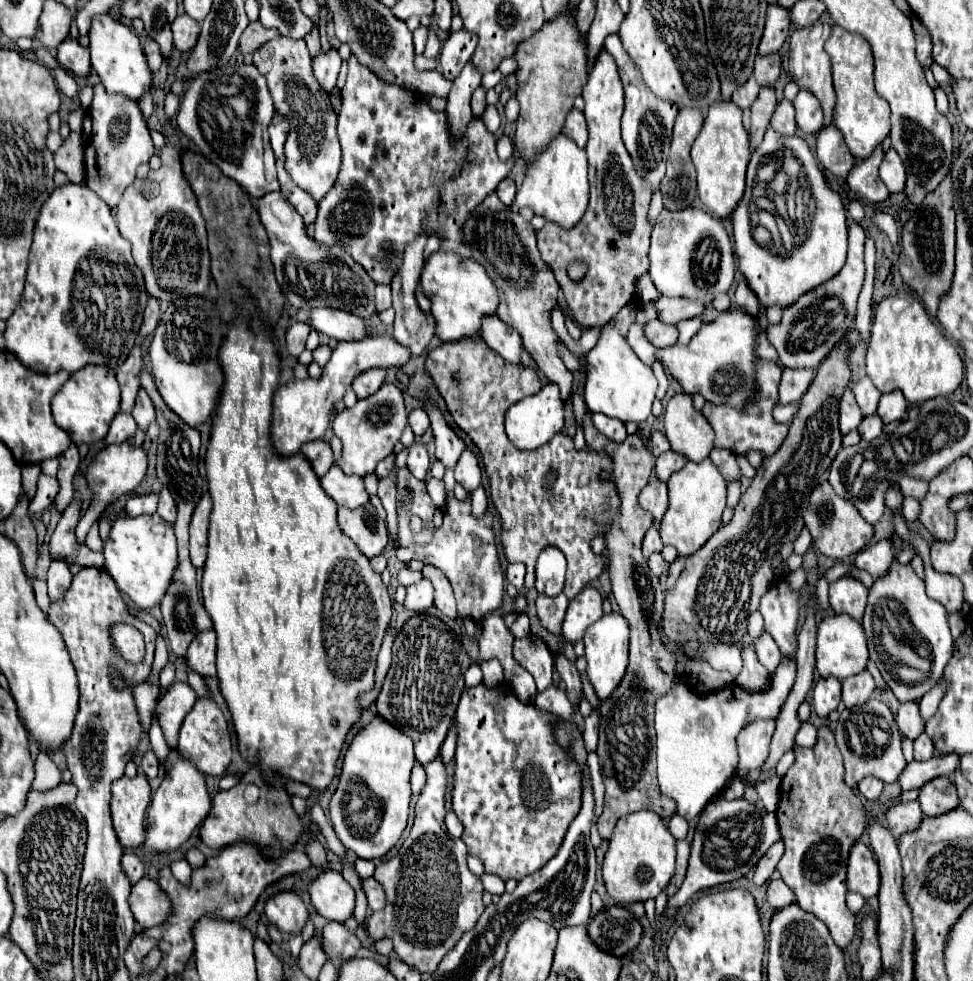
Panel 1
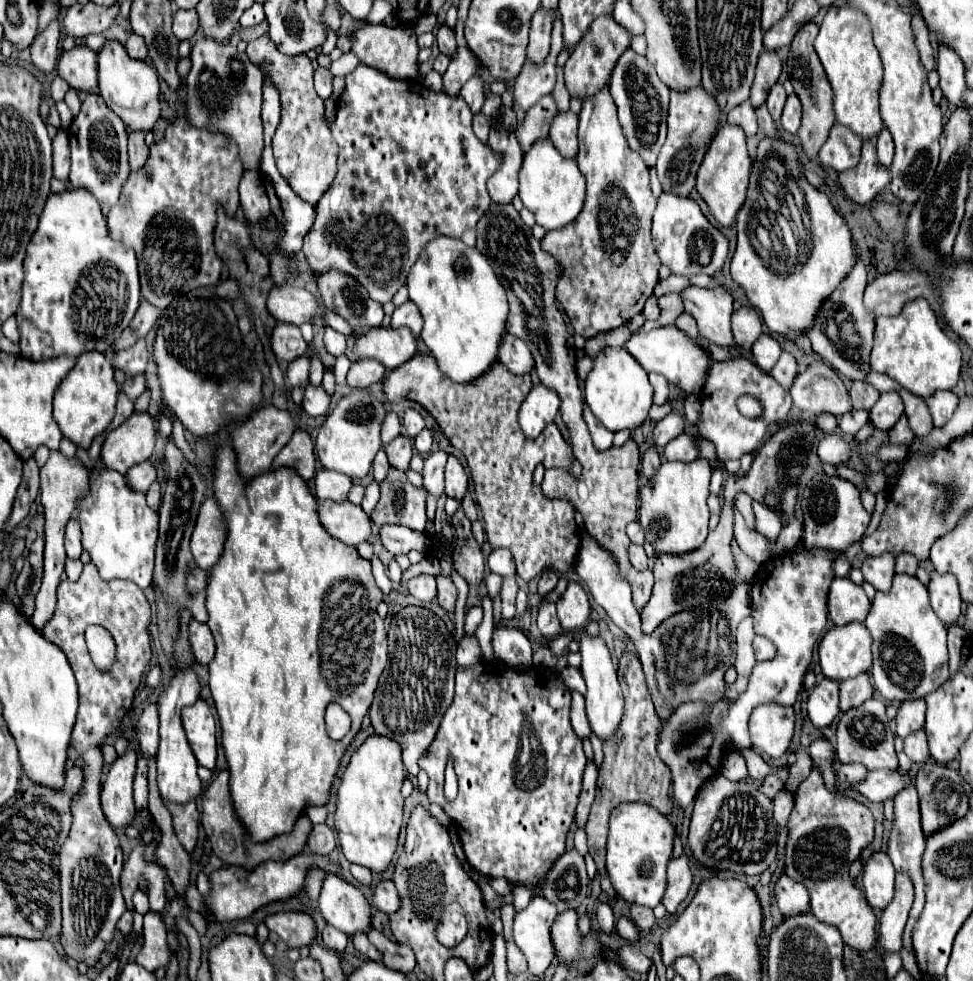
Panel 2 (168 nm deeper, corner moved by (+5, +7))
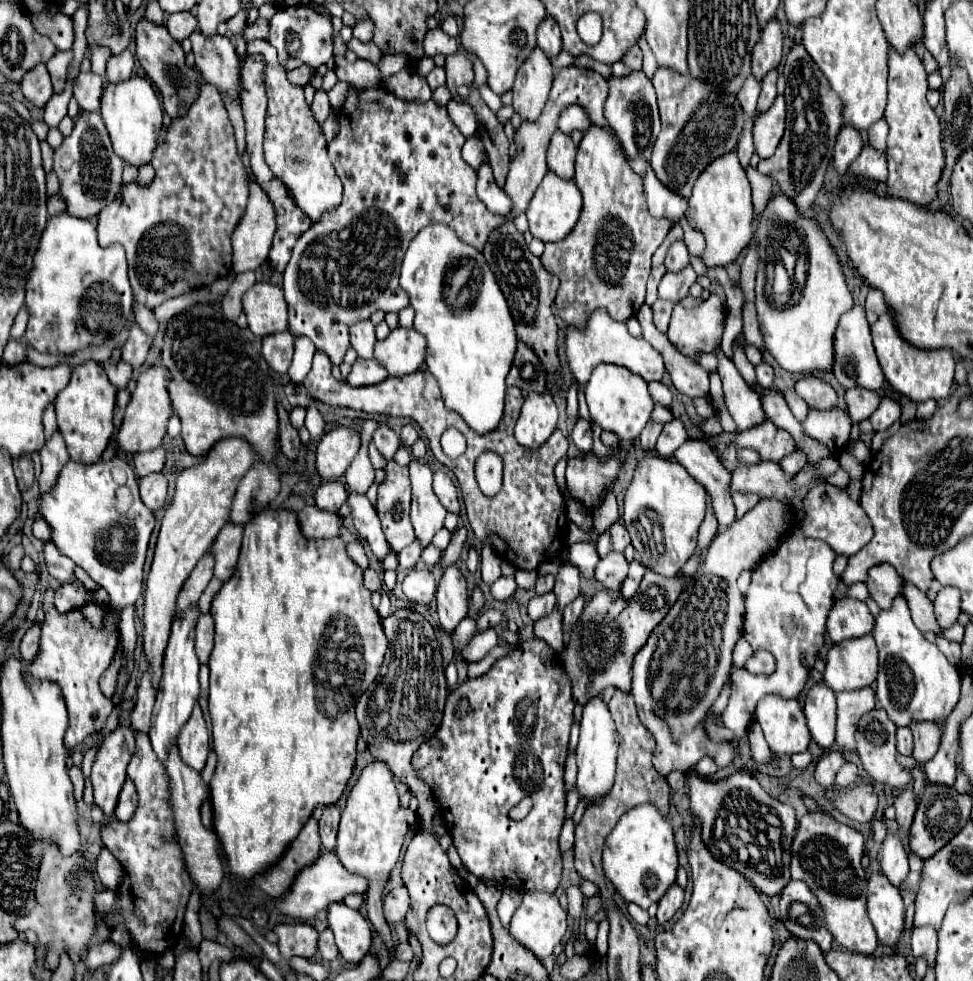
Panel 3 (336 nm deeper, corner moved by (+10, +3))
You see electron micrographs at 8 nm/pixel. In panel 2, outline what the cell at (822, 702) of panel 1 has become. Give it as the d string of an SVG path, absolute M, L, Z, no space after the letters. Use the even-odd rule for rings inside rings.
M823 679L821 683L817 683L809 695L807 701L807 711L809 711L809 719L811 723L821 729L833 723L833 719L839 713L839 687L837 681L831 679Z

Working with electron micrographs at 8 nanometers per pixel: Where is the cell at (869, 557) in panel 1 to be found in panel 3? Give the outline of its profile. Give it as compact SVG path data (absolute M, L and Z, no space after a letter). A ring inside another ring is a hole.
M880 565L878 569L870 569L866 585L868 585L870 597L884 611L892 607L892 601L896 597L900 597L902 589L904 589L904 581L902 581L902 577L896 573L896 569L892 565Z

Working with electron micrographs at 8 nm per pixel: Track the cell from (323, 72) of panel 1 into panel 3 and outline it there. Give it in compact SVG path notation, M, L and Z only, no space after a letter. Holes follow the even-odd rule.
M322 89L316 91L310 109L312 109L312 115L314 115L314 119L318 121L318 125L322 125L322 123L326 121L326 117L328 117L328 111L330 111L330 103L328 103L326 91L322 91Z

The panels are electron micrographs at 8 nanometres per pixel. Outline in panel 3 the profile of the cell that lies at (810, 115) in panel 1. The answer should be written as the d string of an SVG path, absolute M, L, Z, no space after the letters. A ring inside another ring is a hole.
M778 95L768 111L760 113L752 121L752 135L754 135L754 153L760 159L768 159L778 141L782 139L786 127L786 101L783 95Z

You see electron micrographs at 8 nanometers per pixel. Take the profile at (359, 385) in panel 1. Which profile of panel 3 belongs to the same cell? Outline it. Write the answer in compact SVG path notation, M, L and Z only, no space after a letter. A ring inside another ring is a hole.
M358 359L352 365L352 373L348 375L348 385L352 387L364 387L364 385L376 385L388 377L386 369L374 361L374 359Z

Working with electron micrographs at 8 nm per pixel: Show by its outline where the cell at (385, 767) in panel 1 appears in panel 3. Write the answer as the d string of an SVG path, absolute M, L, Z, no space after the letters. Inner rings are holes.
M374 761L362 771L358 783L348 795L346 807L342 809L336 855L346 869L370 879L370 893L366 893L368 919L376 929L376 933L380 935L380 939L384 941L390 961L394 961L396 943L392 939L392 929L382 915L382 891L384 883L388 881L388 873L394 869L398 861L406 833L408 833L406 813L398 801L394 775L390 773L390 769L386 769L386 765L382 765L382 761Z

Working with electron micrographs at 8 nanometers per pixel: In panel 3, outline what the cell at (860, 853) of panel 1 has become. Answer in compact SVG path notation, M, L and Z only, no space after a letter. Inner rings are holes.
M874 873L868 881L868 915L882 945L896 947L902 941L904 931L902 895L880 873Z

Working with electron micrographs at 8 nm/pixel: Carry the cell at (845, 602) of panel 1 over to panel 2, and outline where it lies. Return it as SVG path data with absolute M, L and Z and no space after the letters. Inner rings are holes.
M835 577L829 589L829 617L835 625L851 621L863 623L869 613L869 599L861 585L855 585L849 577Z

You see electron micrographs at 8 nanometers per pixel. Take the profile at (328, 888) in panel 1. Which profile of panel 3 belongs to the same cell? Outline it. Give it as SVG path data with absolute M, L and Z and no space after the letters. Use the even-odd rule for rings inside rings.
M344 903L328 907L328 923L344 961L360 963L360 957L368 953L372 943L370 923L356 909L346 907Z

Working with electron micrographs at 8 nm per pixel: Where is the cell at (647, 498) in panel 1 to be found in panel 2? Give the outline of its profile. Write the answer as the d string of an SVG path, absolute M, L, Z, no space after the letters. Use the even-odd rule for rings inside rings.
M649 447L645 451L645 455L643 455L643 461L641 461L641 473L643 473L643 477L649 481L653 477L653 473L659 469L659 465L661 465L659 451L655 451L653 447Z

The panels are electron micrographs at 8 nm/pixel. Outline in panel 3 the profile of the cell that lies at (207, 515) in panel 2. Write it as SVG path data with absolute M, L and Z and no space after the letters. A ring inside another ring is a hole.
M226 523L216 541L214 541L214 557L216 557L216 565L214 565L214 577L228 581L234 571L236 571L236 563L238 563L238 555L240 555L240 545L242 545L242 525L230 525Z

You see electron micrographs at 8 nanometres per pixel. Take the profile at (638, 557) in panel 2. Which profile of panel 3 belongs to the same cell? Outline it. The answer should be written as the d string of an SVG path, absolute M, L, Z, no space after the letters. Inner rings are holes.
M610 551L606 557L602 557L594 569L596 581L600 581L606 589L618 589L622 581L628 575L628 561L624 559L622 553Z

